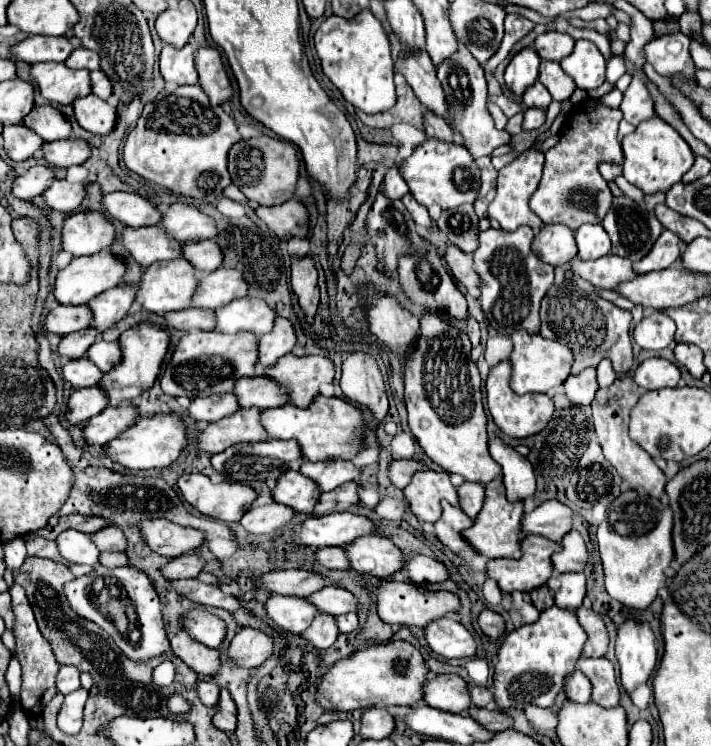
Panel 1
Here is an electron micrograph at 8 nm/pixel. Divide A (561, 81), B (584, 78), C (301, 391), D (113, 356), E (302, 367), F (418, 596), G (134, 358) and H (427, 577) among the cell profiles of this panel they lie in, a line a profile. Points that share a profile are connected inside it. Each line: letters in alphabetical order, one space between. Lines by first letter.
A
B
C E
D
F
G
H

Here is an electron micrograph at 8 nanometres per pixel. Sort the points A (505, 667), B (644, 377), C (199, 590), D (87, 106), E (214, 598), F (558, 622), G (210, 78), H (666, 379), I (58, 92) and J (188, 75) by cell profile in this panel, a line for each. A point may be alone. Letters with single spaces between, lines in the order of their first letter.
A F
B H
C E
D
G
I
J

